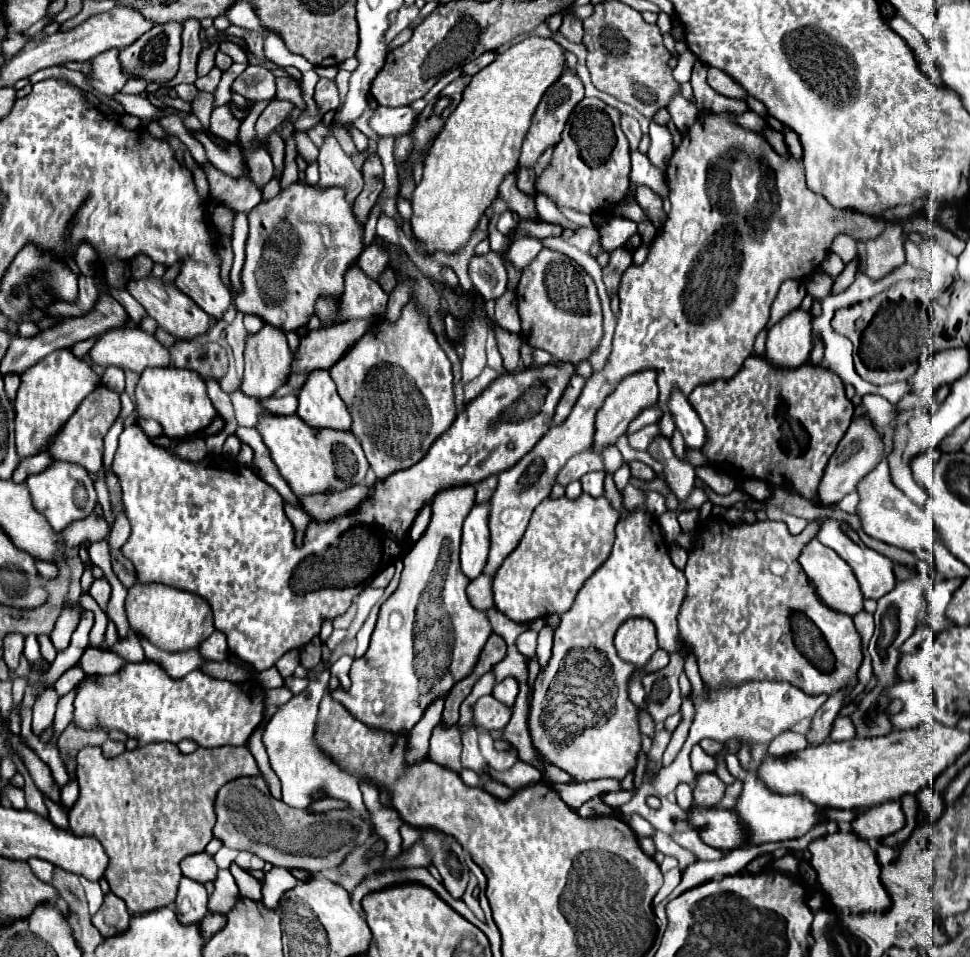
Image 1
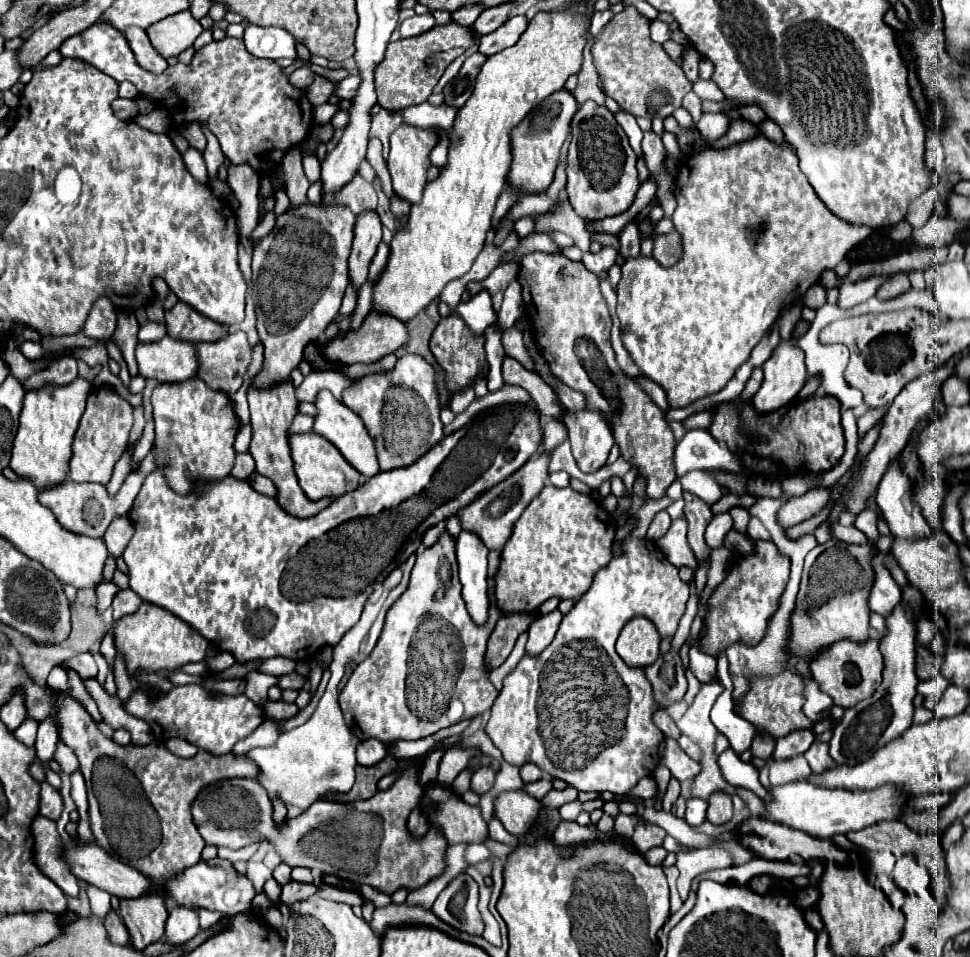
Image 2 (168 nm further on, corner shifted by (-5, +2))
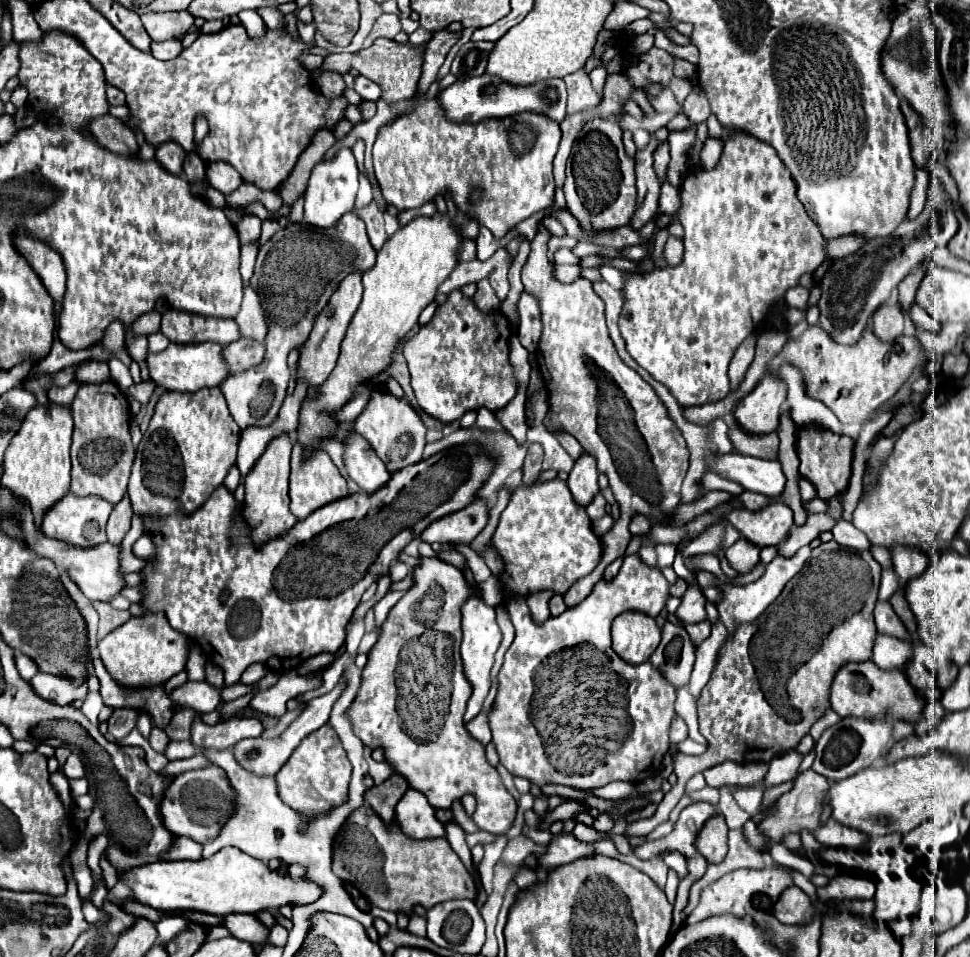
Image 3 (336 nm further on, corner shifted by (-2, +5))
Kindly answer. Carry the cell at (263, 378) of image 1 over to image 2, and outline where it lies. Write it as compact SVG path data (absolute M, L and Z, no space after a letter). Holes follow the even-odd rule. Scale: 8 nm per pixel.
M289 382L279 384L277 388L269 390L269 392L257 392L255 388L251 388L247 392L249 398L249 412L251 412L251 426L253 426L253 440L251 440L251 456L255 460L255 472L261 476L267 476L269 480L273 480L275 488L277 488L277 504L291 516L297 518L311 518L317 512L321 512L325 506L331 504L331 500L319 500L319 502L311 502L299 488L297 484L297 476L293 470L293 458L291 458L291 448L289 448L289 428L293 418L299 414L299 400L295 398L295 388Z

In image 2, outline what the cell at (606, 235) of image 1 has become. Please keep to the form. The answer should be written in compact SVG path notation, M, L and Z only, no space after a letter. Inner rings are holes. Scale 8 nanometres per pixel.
M603 246L603 250L597 252L597 254L591 254L591 252L589 252L589 254L583 256L585 268L587 268L589 272L595 272L595 274L607 272L607 270L615 264L615 260L617 260L617 252L615 252L615 248L611 248L611 246Z

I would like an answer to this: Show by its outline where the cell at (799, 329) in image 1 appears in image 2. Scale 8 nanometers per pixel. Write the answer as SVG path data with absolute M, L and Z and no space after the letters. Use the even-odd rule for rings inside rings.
M793 340L781 342L771 358L763 364L765 380L751 404L757 414L771 414L783 406L789 406L805 384L805 356Z

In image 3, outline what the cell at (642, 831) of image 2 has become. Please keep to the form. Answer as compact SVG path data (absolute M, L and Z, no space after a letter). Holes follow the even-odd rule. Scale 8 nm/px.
M717 814L706 821L695 839L695 848L710 863L720 863L726 857L728 825L724 815Z

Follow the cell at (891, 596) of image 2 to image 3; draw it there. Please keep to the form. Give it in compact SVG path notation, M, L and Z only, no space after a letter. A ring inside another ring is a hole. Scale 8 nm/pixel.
M876 601L876 609L874 609L874 617L876 617L876 627L880 633L890 633L894 637L900 639L908 639L908 631L902 625L902 621L898 619L898 615L894 613L892 605L888 601Z

